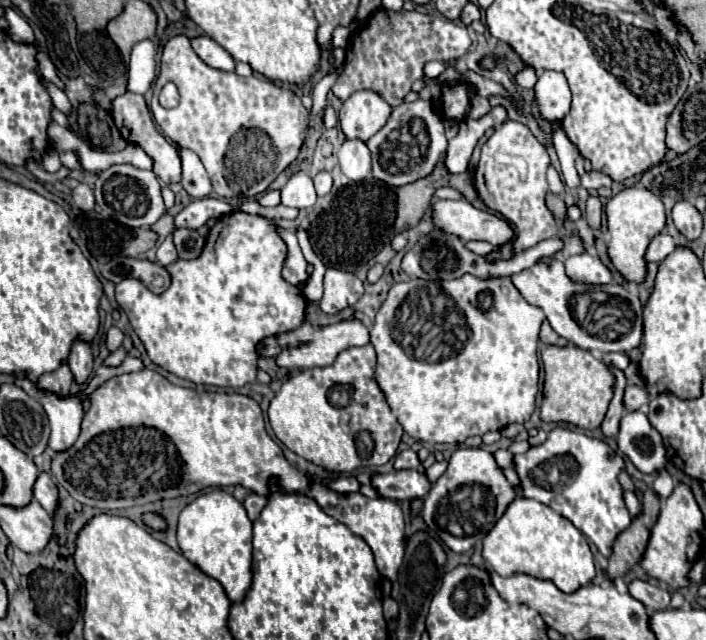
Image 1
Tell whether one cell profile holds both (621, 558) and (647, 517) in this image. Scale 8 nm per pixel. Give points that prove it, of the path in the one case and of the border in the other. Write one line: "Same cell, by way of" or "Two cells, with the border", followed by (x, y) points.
Same cell, by way of (634, 539)

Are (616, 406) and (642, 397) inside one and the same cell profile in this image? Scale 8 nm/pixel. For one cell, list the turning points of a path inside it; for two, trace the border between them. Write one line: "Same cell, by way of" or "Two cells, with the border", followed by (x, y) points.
Two cells, with the border (625, 411), (623, 405), (623, 395), (624, 390), (627, 386)

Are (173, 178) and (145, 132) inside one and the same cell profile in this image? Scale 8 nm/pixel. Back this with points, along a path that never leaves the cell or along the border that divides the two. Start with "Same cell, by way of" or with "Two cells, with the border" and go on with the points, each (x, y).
Same cell, by way of (173, 177)

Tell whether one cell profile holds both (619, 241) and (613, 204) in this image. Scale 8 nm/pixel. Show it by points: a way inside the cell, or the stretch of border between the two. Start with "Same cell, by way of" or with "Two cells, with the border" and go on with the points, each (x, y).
Same cell, by way of (623, 231)

